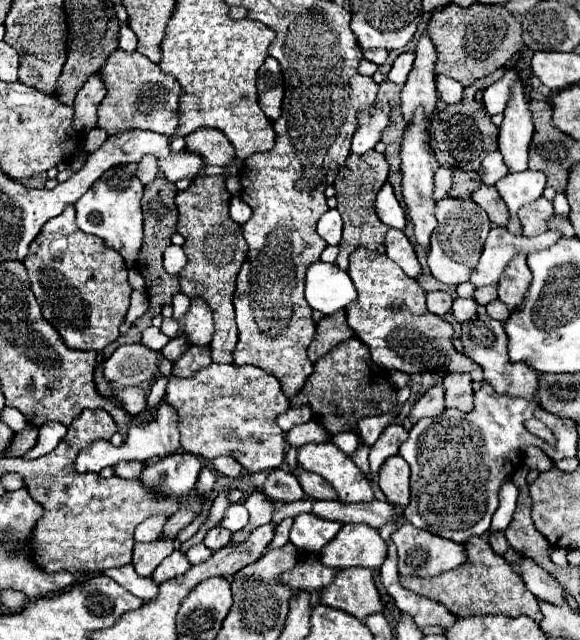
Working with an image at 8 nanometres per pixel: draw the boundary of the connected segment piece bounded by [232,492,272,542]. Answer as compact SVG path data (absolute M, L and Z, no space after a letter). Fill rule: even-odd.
M252 492L252 494L244 500L244 506L246 506L246 510L250 512L250 522L248 522L242 530L234 532L232 542L244 542L244 540L252 534L254 528L258 528L260 524L268 524L268 522L272 520L272 504L270 504L270 500L268 500L264 494Z

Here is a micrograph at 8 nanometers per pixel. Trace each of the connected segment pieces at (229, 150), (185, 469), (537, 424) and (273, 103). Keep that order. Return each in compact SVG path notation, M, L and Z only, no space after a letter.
M198 128L188 134L184 150L198 154L204 166L224 166L236 156L230 140L216 128Z
M176 452L160 458L154 464L148 464L138 480L148 488L160 494L160 498L182 498L188 494L202 470L202 460L188 452Z
M530 420L530 422L526 422L526 426L528 426L528 430L530 430L532 434L536 434L536 436L544 438L546 442L552 442L552 440L554 440L552 432L544 426L544 422L540 422L540 420Z
M268 56L266 62L260 66L256 86L258 86L260 108L270 120L276 120L280 116L284 84L282 84L282 74L280 74L280 64L272 56Z

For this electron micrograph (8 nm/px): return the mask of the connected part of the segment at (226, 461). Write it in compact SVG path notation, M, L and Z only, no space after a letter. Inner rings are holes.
M230 456L214 458L212 464L214 464L214 470L216 470L216 472L220 472L220 474L224 474L224 476L230 476L230 478L236 478L236 476L242 474L240 462L236 462L236 460L230 458Z

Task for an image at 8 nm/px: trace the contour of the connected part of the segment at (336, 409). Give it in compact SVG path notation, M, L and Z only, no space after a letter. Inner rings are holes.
M350 338L332 348L324 358L314 364L314 372L308 376L304 388L296 398L290 400L290 404L308 404L314 410L314 420L320 422L328 432L338 434L342 430L356 432L356 422L364 416L388 412L392 408L394 396L396 390L388 388L382 368L378 368L370 358L368 346L358 338ZM370 402L376 402L378 408L370 408Z

